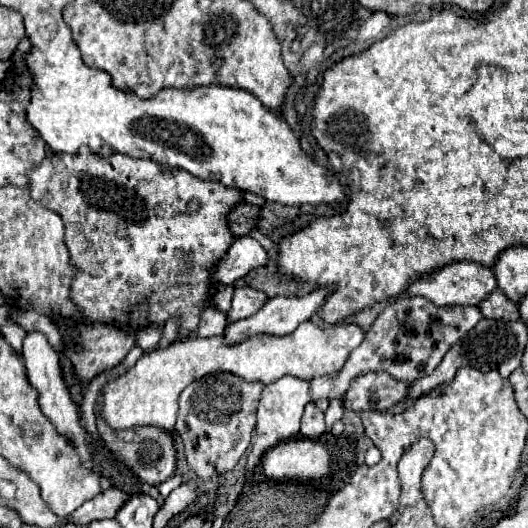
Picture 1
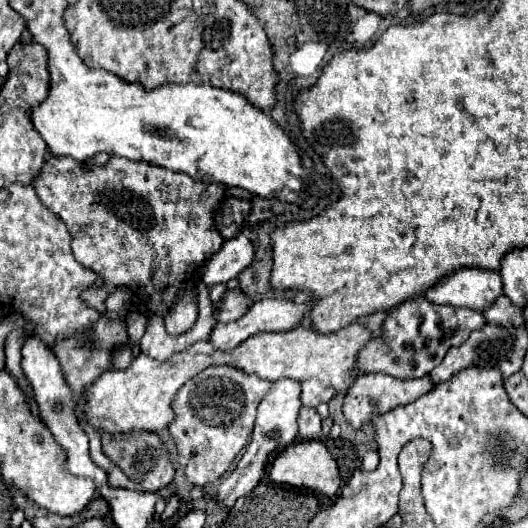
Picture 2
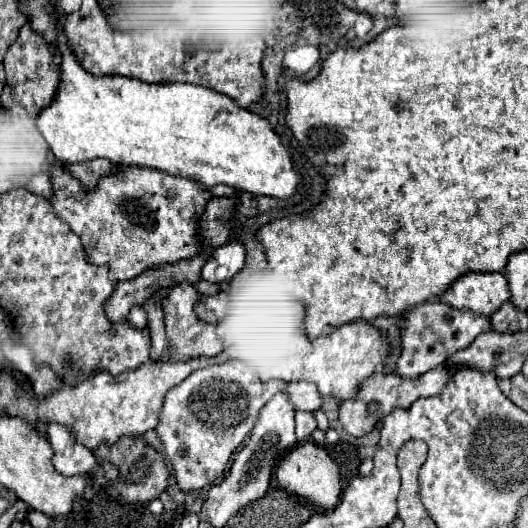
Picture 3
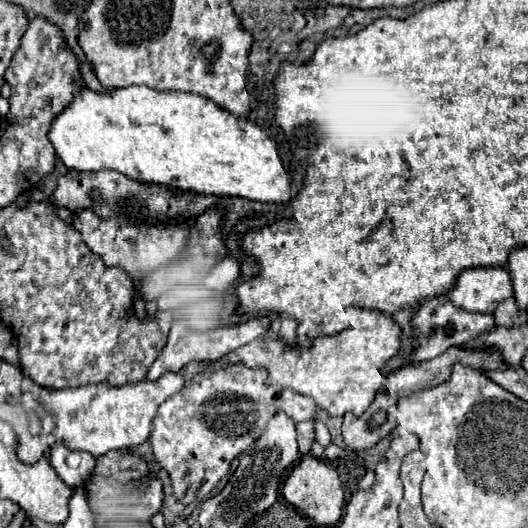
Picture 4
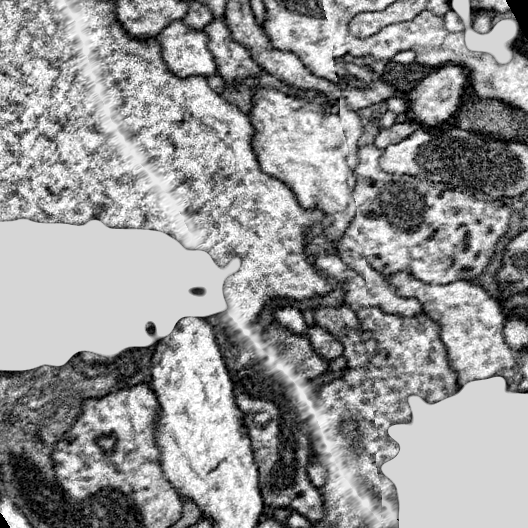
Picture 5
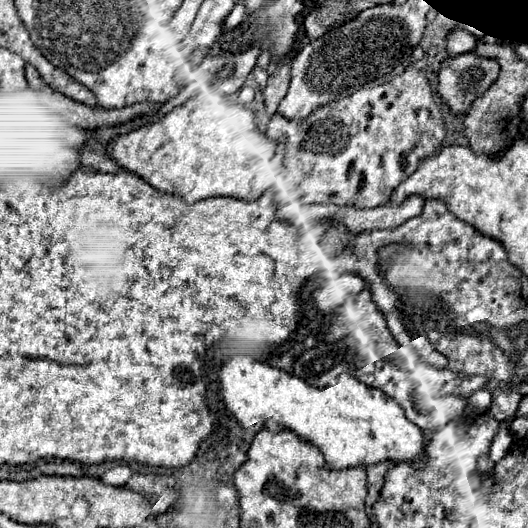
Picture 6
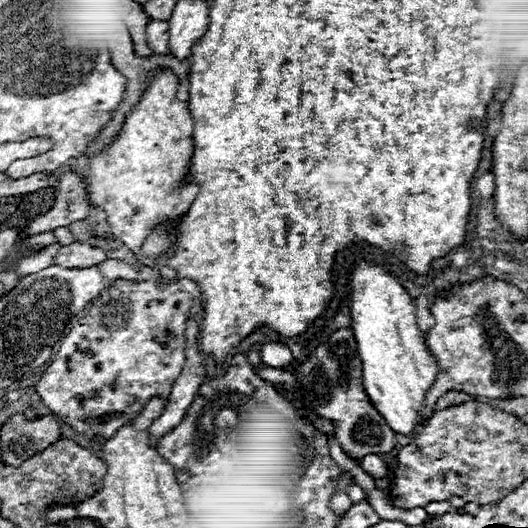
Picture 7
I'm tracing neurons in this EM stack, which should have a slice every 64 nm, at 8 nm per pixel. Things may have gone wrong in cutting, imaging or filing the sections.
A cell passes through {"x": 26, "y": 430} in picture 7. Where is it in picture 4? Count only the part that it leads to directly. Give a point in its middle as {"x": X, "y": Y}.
{"x": 122, "y": 489}

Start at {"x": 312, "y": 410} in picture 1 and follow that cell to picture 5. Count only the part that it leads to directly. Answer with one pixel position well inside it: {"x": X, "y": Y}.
{"x": 393, "y": 134}

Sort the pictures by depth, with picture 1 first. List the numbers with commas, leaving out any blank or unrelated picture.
1, 2, 3, 4, 5, 6, 7

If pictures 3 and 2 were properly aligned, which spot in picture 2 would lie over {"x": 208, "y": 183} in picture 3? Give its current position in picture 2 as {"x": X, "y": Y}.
{"x": 208, "y": 183}

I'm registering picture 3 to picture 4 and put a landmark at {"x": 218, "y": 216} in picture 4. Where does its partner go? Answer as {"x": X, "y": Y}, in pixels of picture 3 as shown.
{"x": 214, "y": 208}

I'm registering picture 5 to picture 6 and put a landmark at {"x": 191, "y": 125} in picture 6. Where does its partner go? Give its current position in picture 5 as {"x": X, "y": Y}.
{"x": 318, "y": 116}

